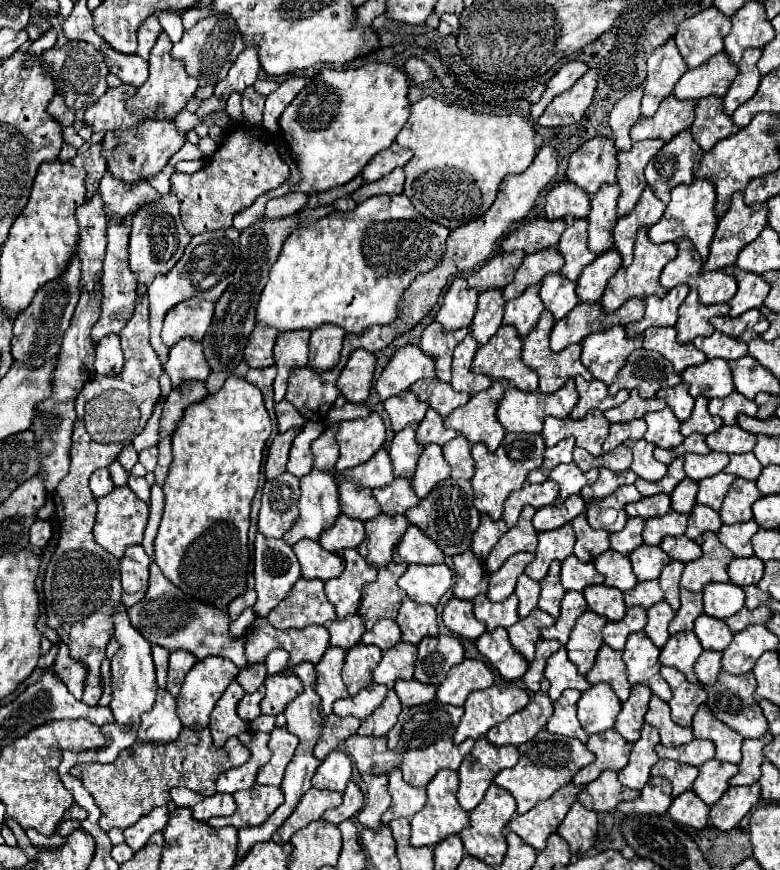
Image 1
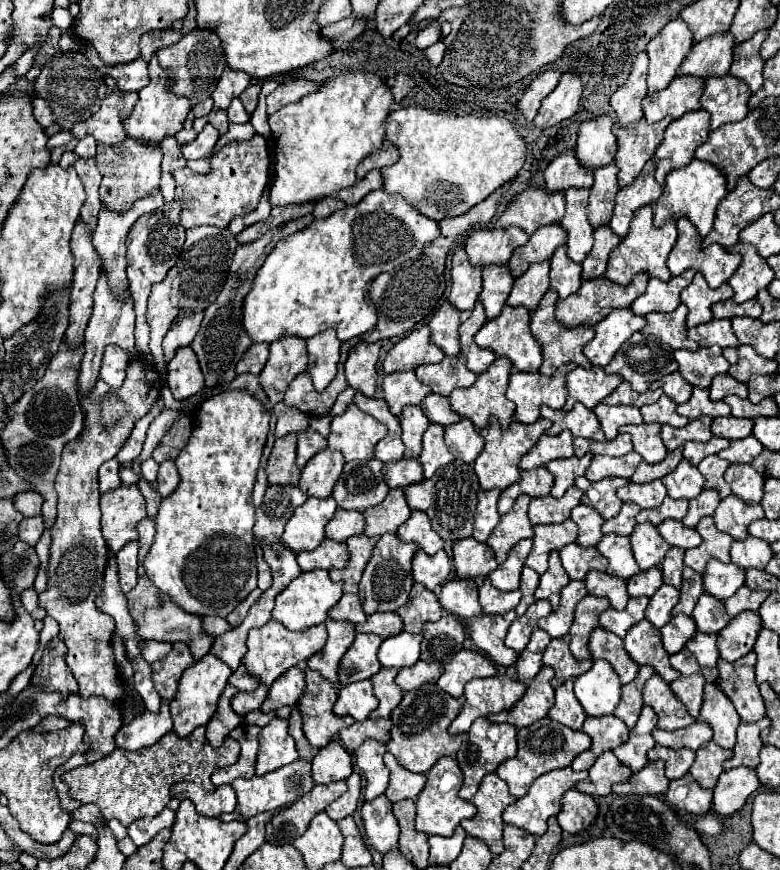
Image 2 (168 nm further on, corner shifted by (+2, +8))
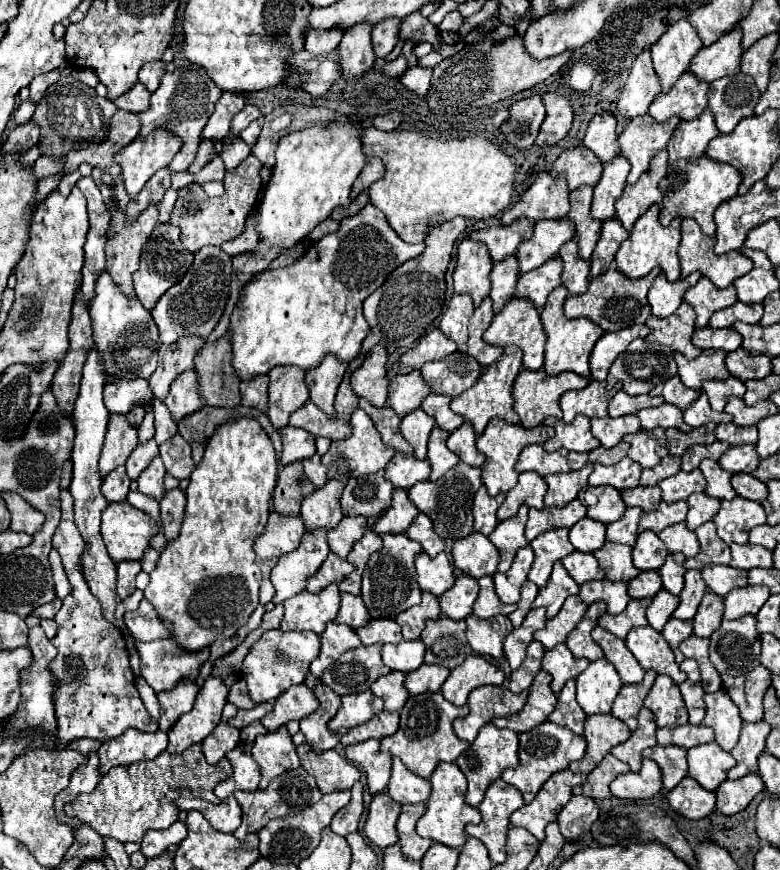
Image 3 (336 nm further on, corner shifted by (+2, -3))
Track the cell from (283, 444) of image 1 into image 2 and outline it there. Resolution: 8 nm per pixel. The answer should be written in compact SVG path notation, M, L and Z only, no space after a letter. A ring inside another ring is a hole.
M296 435L276 439L272 455L268 459L270 485L298 485L302 469L296 465Z

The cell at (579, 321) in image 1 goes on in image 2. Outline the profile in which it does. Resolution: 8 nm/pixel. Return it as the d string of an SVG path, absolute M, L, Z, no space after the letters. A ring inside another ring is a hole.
M638 273L626 287L606 279L606 277L594 277L590 281L584 281L582 287L578 289L578 293L566 297L566 299L558 299L556 303L556 317L566 325L566 327L578 327L578 325L596 325L600 323L610 311L614 309L626 309L630 307L646 289L648 283L648 273Z

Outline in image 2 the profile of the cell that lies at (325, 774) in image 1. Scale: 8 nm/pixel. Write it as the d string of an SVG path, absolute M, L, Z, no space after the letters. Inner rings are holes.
M330 741L312 759L312 777L316 783L344 781L350 777L350 773L352 773L352 757L338 741Z

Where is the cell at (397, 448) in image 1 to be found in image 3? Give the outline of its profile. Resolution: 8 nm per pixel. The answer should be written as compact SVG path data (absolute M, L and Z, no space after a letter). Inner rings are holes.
M420 408L410 412L406 418L402 418L400 430L402 430L402 436L412 444L414 458L418 460L426 458L426 442L432 428L434 428L434 420Z

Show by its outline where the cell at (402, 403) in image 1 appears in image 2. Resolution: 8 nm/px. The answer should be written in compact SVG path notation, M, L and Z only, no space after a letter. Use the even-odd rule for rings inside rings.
M414 371L386 375L382 381L382 389L384 399L394 415L400 415L404 405L418 405L430 393L430 389L418 381Z

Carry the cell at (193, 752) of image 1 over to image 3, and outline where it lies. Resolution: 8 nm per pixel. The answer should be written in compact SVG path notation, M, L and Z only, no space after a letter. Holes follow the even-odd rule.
M200 744L184 750L182 754L170 754L164 750L154 760L112 768L102 776L94 792L80 794L76 800L64 806L64 812L70 818L90 824L100 836L110 836L118 842L140 842L144 832L168 828L178 820L178 808L174 806L178 796L194 796L218 804L220 800L212 790L218 782L230 776L232 764L224 758L216 766L210 766L200 750Z

